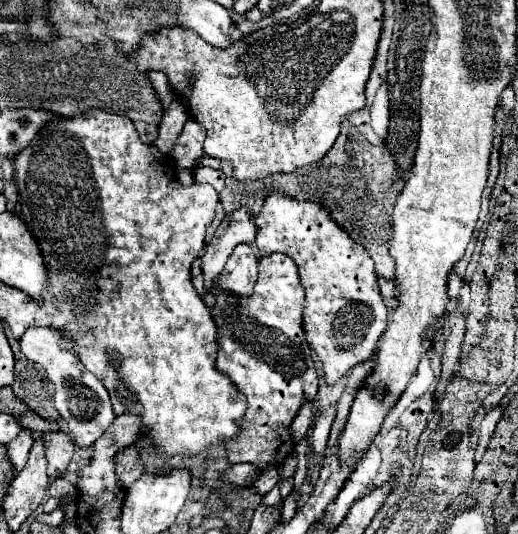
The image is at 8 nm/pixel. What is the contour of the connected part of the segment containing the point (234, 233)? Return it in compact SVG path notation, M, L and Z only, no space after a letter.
M246 205L234 209L232 213L228 213L222 219L210 245L206 245L206 249L202 253L204 285L208 291L212 289L214 279L222 273L232 249L240 243L254 243L256 233L258 233L256 217Z

